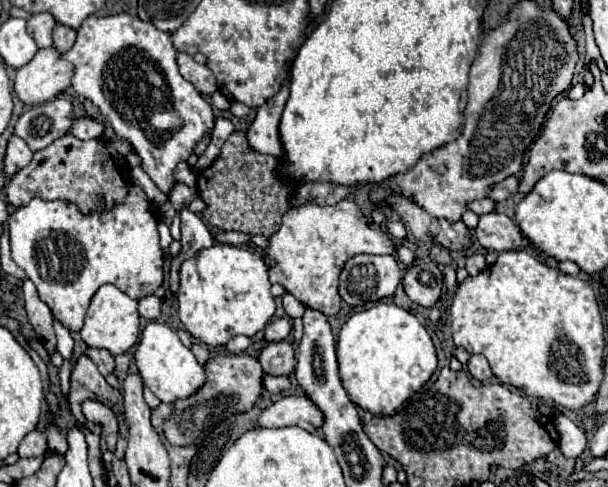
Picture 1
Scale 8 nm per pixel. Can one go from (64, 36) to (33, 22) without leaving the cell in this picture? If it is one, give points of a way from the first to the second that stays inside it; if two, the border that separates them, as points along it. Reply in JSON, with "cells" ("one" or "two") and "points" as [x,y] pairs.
{"cells":"two","points":[[53,46],[52,35],[53,30],[56,28],[57,24]]}

